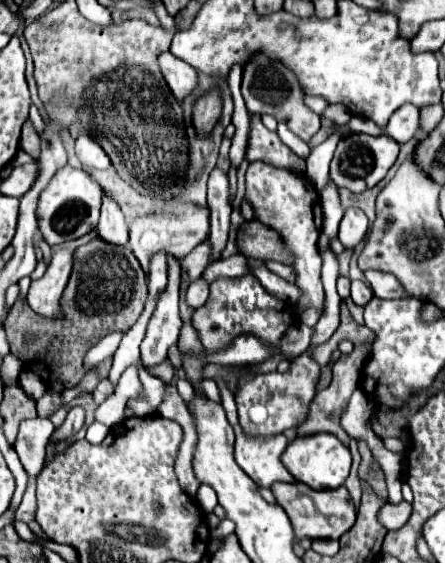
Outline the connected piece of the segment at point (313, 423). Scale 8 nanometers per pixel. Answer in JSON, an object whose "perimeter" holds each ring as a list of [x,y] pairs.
{"perimeter":[[[361,343],[361,345],[355,345],[355,349],[353,349],[349,355],[341,355],[339,361],[335,361],[335,365],[333,365],[333,381],[331,381],[331,385],[329,385],[327,389],[319,391],[319,393],[315,395],[315,399],[311,401],[305,421],[301,421],[301,425],[297,427],[297,435],[299,435],[299,437],[303,437],[303,435],[315,435],[315,433],[333,433],[333,435],[339,437],[345,445],[349,445],[349,439],[351,439],[351,437],[341,429],[339,417],[341,417],[341,413],[343,413],[343,409],[345,409],[345,405],[347,405],[351,393],[353,393],[353,391],[357,389],[357,385],[359,385],[359,371],[361,371],[363,361],[365,361],[365,357],[369,355],[369,351],[371,351],[371,343]]]}

